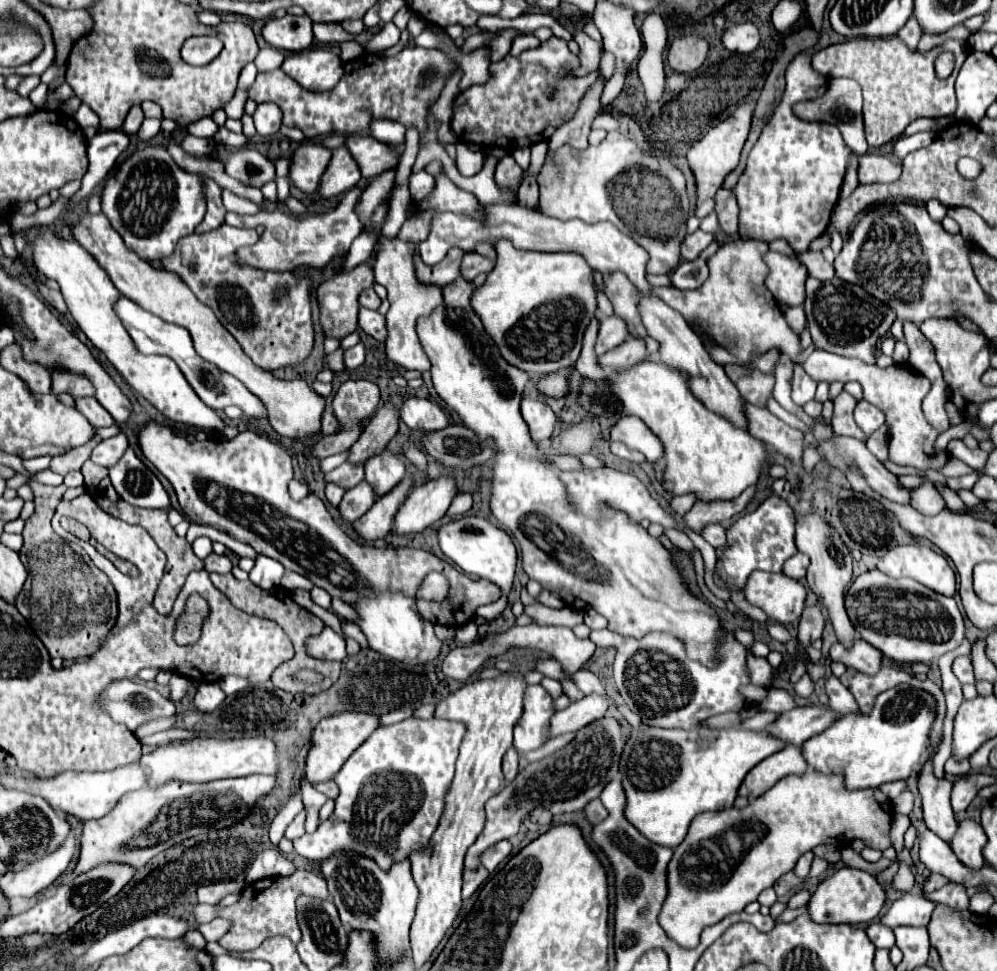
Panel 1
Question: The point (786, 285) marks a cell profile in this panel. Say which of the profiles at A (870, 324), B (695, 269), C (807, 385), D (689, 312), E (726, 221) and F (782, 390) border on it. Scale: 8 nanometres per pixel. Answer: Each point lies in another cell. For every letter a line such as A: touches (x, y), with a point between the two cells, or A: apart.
A: touches (804, 291)
B: apart
C: apart
D: touches (765, 277)
E: apart
F: apart

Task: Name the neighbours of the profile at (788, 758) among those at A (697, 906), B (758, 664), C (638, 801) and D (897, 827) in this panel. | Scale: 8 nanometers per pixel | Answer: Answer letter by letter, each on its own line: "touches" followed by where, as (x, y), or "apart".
A: touches (778, 781)
B: apart
C: touches (756, 764)
D: apart

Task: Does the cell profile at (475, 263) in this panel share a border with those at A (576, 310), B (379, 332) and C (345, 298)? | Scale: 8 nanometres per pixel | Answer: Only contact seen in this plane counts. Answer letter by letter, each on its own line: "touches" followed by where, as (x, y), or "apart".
A: touches (492, 269)
B: apart
C: apart

